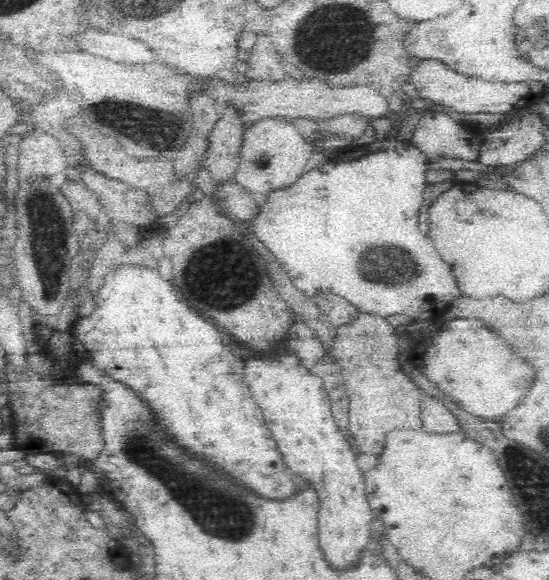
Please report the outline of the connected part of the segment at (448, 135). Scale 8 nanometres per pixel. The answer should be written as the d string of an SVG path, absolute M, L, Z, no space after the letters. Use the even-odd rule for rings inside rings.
M432 113L424 117L424 131L412 136L410 143L433 164L436 157L460 158L468 161L479 159L479 144L462 137L463 126L446 117L446 113ZM456 147L456 149L454 149ZM460 147L464 147L460 151ZM474 147L474 149L470 149Z

